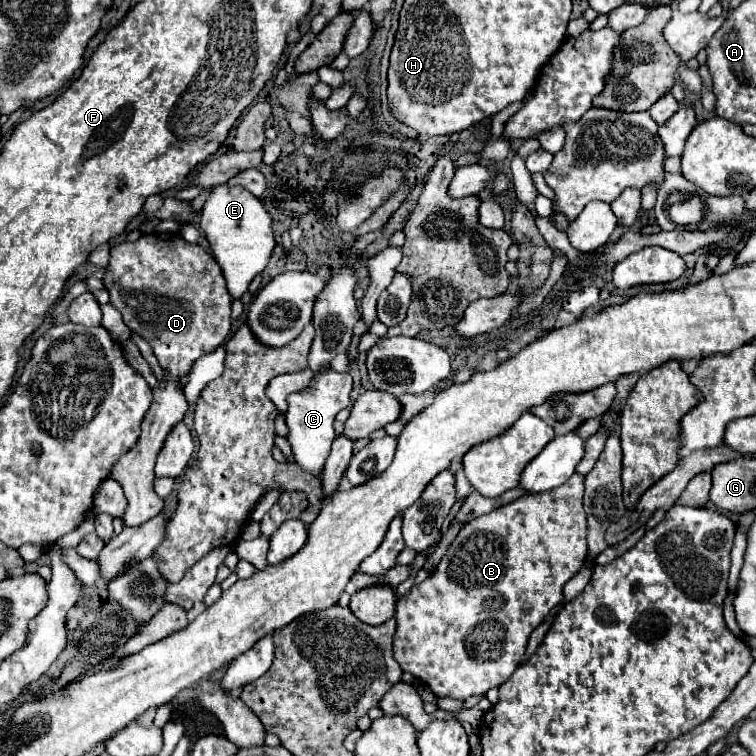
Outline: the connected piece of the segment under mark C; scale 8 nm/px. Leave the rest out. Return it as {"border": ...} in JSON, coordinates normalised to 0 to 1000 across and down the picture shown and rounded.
{"border":[[[431,491],[423,496],[415,496],[410,509],[402,517],[386,520],[381,525],[381,546],[378,546],[378,560],[384,567],[381,583],[389,597],[392,612],[407,623],[407,626],[426,626],[429,610],[437,602],[437,589],[444,581],[442,573],[442,552],[450,541],[463,538],[463,517],[466,517],[466,499],[460,493],[444,493],[444,491]]]}

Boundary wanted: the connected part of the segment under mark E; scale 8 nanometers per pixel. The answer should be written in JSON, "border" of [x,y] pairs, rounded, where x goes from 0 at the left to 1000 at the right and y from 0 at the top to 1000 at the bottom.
{"border":[[[302,245],[280,247],[280,255],[265,279],[265,300],[272,308],[272,316],[278,319],[280,335],[288,351],[294,353],[302,385],[310,396],[325,388],[331,372],[344,358],[349,358],[349,353],[357,345],[362,329],[357,295],[360,290],[352,282],[347,266],[331,258],[331,253],[320,247],[302,247]]]}

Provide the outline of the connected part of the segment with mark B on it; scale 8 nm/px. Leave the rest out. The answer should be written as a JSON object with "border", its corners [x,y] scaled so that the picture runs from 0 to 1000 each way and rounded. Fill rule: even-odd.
{"border":[[[759,626],[733,649],[698,652],[648,681],[619,689],[603,708],[577,753],[524,798],[521,872],[532,888],[561,901],[577,922],[619,925],[661,909],[693,877],[701,837],[743,795],[743,776],[759,763],[778,731],[775,679],[770,673],[772,631]]]}

